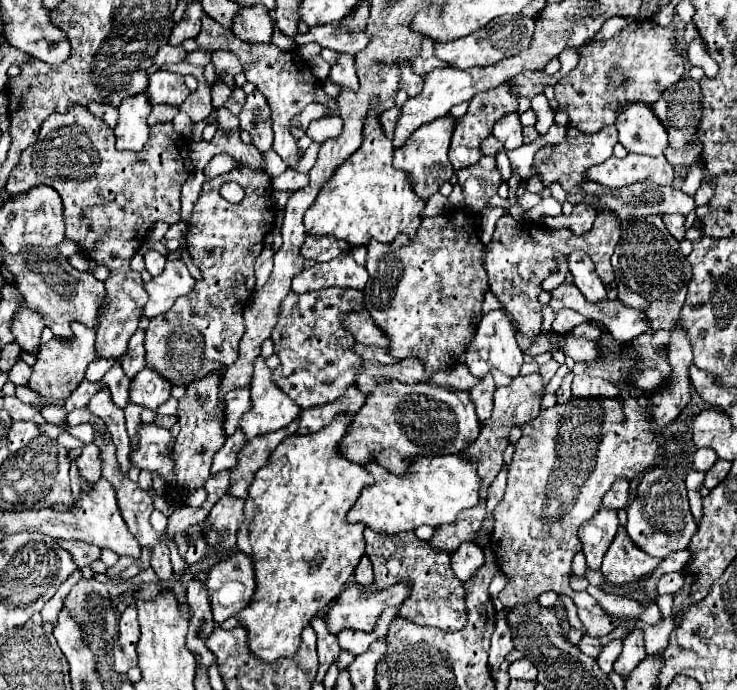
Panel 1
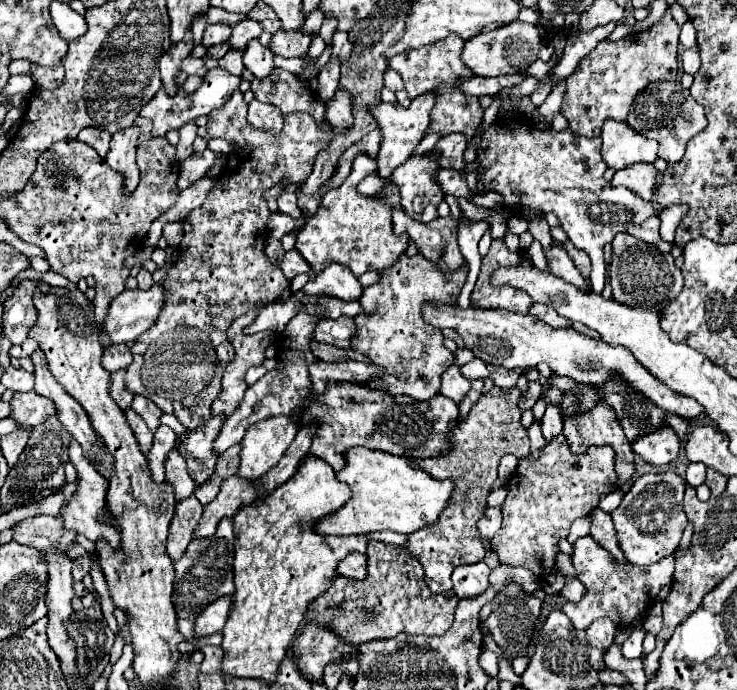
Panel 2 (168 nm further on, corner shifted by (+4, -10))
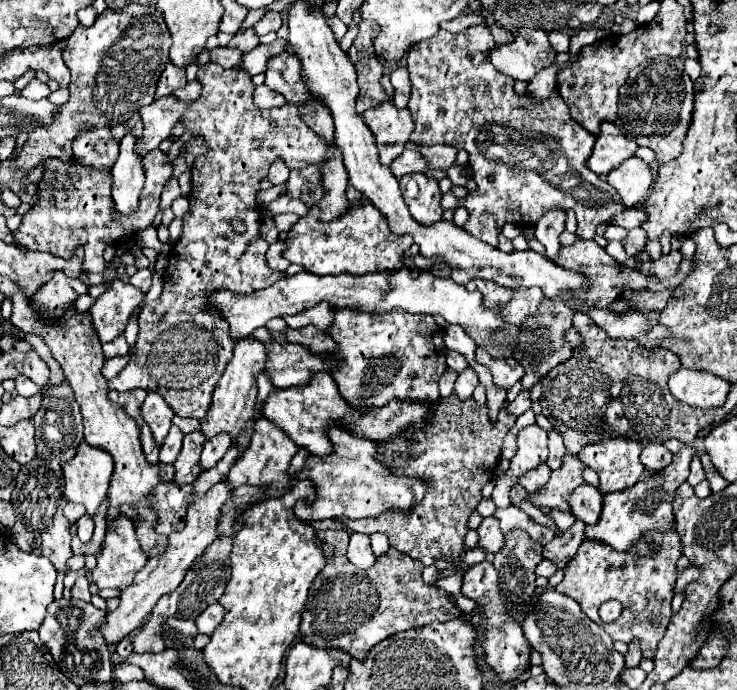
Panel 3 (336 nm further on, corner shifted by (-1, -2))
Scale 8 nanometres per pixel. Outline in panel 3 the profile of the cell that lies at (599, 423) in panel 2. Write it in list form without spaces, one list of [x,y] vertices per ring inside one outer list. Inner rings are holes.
[[[604,436],[598,444],[590,444],[586,450],[580,452],[580,460],[594,468],[602,480],[602,494],[618,492],[634,486],[642,478],[642,464],[640,464],[642,446],[634,440],[626,438],[610,438]]]

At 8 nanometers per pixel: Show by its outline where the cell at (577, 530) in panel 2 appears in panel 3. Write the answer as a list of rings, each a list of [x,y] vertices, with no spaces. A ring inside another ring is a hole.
[[[576,520],[568,530],[560,532],[552,542],[544,546],[544,558],[552,560],[558,570],[564,570],[568,562],[574,558],[578,546],[582,544],[582,528],[584,524]]]

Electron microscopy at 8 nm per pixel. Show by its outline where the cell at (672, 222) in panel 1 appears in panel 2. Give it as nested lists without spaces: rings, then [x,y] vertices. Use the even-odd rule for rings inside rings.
[[[653,216],[653,218],[645,220],[643,224],[637,224],[637,226],[629,228],[627,232],[637,236],[637,238],[641,238],[641,240],[645,240],[645,242],[657,244],[661,240],[661,236],[659,236],[659,224],[661,224],[661,220],[657,216]]]

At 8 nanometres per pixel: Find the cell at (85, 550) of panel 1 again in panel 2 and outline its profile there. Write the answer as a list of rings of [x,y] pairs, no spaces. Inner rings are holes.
[[[35,516],[13,526],[13,540],[29,544],[37,550],[61,550],[67,556],[67,548],[75,542],[75,532],[63,528],[61,516]]]

